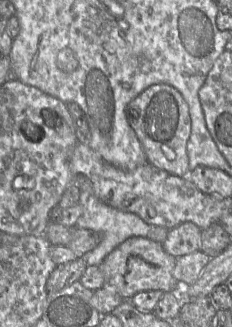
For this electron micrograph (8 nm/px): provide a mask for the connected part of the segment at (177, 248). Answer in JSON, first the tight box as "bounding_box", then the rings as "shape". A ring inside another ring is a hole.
{"bounding_box":[162,222,202,258],"shape":[[[192,222],[182,223],[169,229],[167,238],[162,243],[163,248],[175,258],[198,251],[201,247],[201,231],[202,229]]]}

